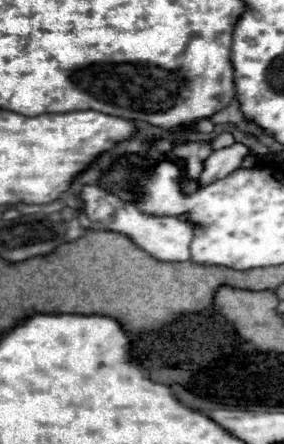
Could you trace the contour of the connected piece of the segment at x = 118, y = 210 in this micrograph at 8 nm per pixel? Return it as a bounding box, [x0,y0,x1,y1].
[83,185,193,261]

